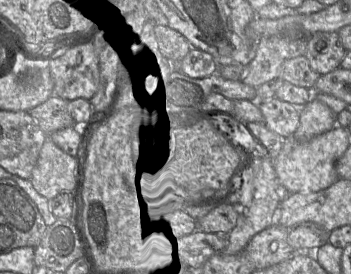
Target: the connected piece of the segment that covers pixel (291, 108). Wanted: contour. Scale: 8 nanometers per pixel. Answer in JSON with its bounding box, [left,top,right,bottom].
[259,98,299,139]

